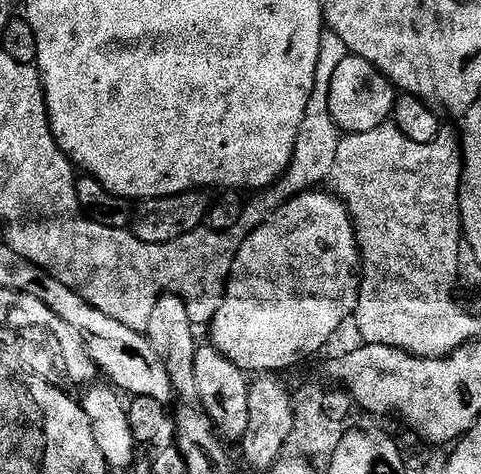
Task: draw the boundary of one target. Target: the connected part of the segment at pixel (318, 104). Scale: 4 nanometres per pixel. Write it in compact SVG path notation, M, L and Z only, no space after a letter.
M326 29L322 33L321 47L319 48L319 64L315 72L315 84L309 97L301 131L297 137L293 159L285 170L285 174L278 178L271 187L272 193L278 199L288 200L295 197L296 194L306 193L310 188L317 188L322 184L328 183L331 176L331 168L335 164L335 156L339 152L339 144L343 137L342 130L337 127L329 111L331 76L335 76L335 68L339 68L339 64L343 64L343 60L348 58L349 55L347 44L343 44L343 40L339 40L337 33L331 29Z

